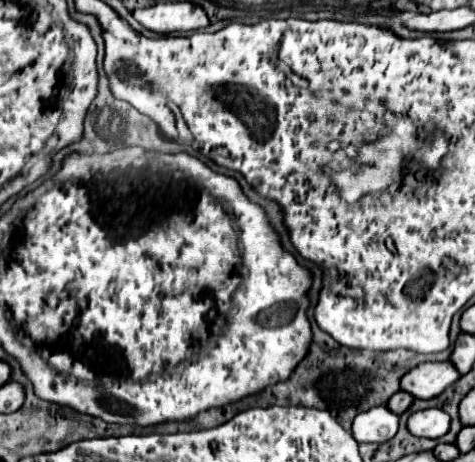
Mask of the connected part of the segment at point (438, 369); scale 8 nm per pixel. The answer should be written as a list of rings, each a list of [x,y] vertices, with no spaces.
[[[421,363],[401,379],[401,389],[417,399],[433,399],[457,383],[459,371],[453,363]]]

